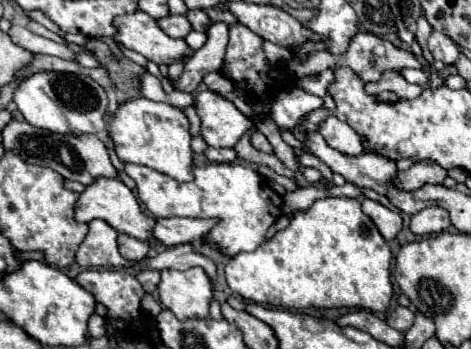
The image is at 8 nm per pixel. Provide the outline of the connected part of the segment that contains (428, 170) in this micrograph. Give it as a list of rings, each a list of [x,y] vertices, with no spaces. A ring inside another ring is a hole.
[[[431,160],[415,162],[409,170],[397,172],[397,184],[403,190],[415,190],[423,184],[443,184],[447,178],[447,170]]]

